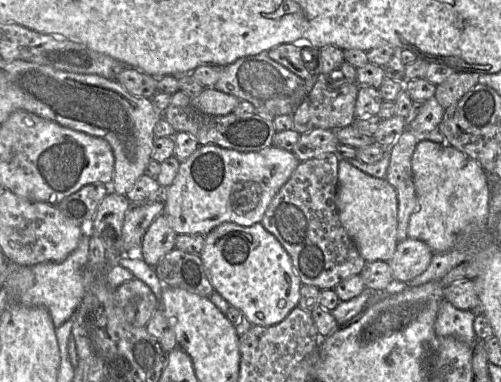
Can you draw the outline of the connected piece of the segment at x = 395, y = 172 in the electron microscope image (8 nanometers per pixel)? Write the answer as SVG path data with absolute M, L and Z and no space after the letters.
M407 127L389 149L389 166L385 179L394 187L397 194L398 242L408 238L409 218L417 208L412 172L412 155L421 141L446 144L445 136L439 130L419 132Z

